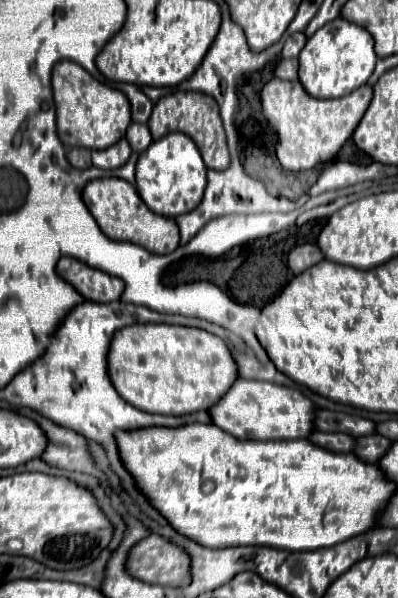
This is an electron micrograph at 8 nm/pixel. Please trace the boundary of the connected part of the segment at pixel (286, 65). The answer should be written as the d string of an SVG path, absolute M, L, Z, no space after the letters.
M281 59L277 69L275 69L275 75L279 79L296 81L298 80L298 69L299 63L297 63L297 59Z

